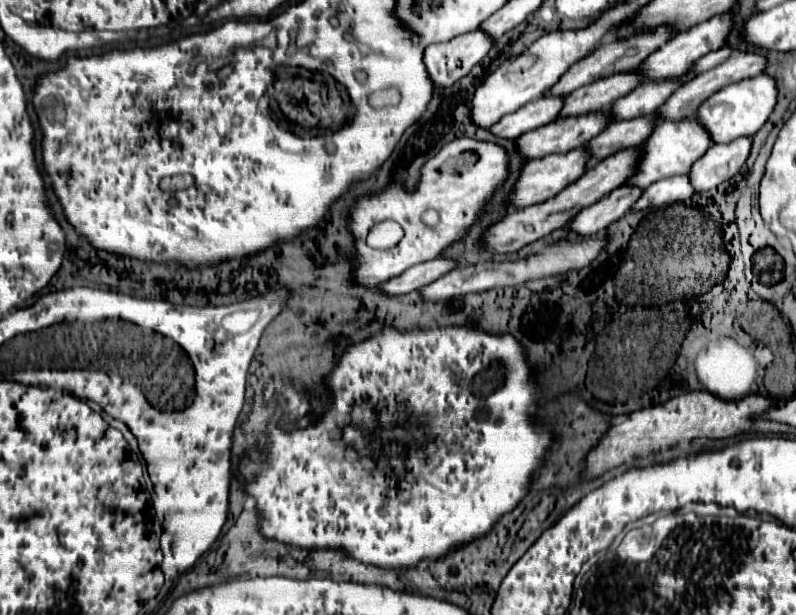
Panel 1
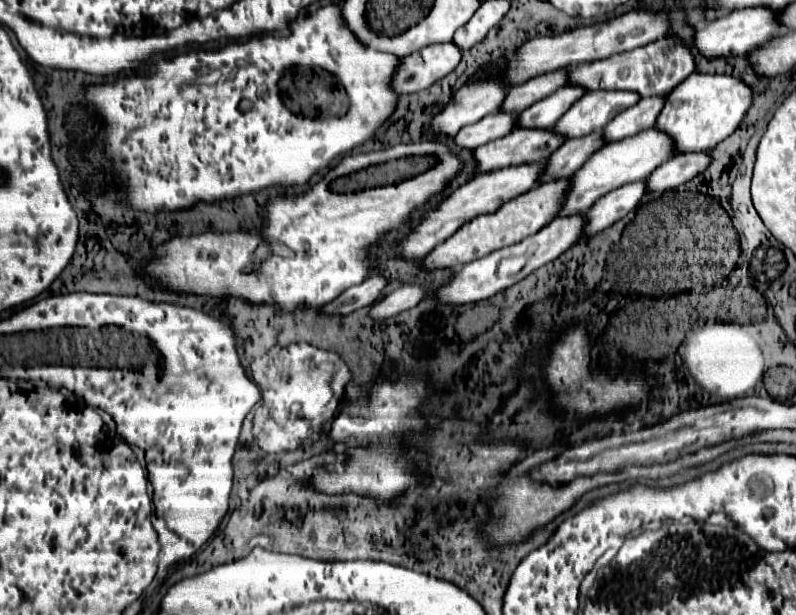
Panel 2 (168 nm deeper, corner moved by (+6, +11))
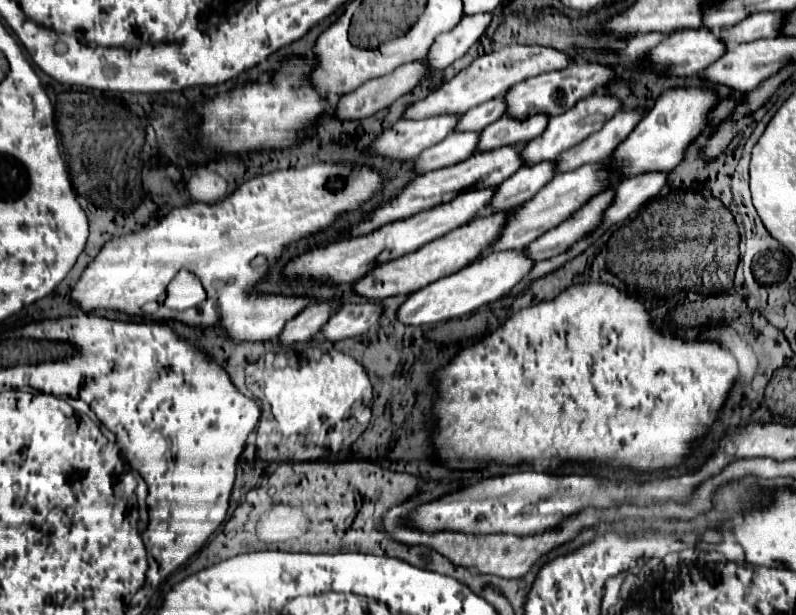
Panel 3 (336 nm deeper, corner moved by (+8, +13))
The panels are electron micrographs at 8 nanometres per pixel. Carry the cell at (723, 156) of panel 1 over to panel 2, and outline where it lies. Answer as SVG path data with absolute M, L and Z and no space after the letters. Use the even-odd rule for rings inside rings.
M709 152L699 154L679 154L667 162L663 162L653 174L649 174L647 192L667 192L673 190L689 180L693 180L697 174L701 174L711 164Z

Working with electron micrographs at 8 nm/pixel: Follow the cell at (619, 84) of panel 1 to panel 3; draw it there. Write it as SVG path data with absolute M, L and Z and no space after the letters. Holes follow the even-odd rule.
M537 112L523 120L513 116L501 116L497 122L493 122L481 132L477 150L483 152L483 148L491 150L491 148L501 148L503 144L519 144L519 140L527 144L547 128L547 122L549 118L543 112Z

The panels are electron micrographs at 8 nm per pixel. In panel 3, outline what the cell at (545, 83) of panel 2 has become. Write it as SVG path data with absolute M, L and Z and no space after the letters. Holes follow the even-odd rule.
M499 96L499 98L493 98L481 106L475 106L471 108L469 112L463 114L463 118L459 120L457 124L457 130L477 130L481 132L483 128L487 128L489 124L493 124L495 120L499 120L507 110L507 102Z

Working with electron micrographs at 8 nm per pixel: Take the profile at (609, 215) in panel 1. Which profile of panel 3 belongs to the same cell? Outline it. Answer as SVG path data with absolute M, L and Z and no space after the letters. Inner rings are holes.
M503 250L503 252L489 252L483 258L467 264L459 272L439 278L437 282L431 282L415 292L409 294L407 302L399 308L397 316L403 324L421 326L421 324L433 324L441 320L461 318L467 316L481 306L489 302L497 302L499 298L507 296L513 286L517 286L535 266L535 260L527 256L525 250Z

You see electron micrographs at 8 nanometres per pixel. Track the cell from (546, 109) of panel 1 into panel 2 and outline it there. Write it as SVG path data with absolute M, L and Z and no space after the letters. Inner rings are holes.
M505 112L489 114L489 116L481 118L479 122L461 128L453 136L453 142L457 148L475 150L475 148L483 146L485 142L491 142L493 138L503 138L505 134L509 134L509 130L513 128L513 118L515 118L515 114L505 114Z

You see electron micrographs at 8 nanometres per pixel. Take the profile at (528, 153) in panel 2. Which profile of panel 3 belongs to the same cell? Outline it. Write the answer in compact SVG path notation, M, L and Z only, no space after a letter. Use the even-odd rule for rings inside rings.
M501 146L501 148L495 148L495 150L489 150L489 152L475 152L473 156L469 156L467 160L463 162L457 162L453 166L445 166L445 168L439 168L435 172L427 172L423 176L419 176L413 184L409 184L399 196L397 200L385 204L383 208L375 210L369 218L365 218L363 222L359 222L345 238L353 238L357 234L367 234L367 232L373 232L375 228L391 222L391 220L401 220L403 216L411 216L415 212L423 212L425 208L429 206L435 206L435 204L445 204L447 200L453 200L459 192L467 192L471 188L485 188L485 186L499 186L503 180L507 180L509 176L513 176L519 168L525 166L525 158L521 154L521 146Z

